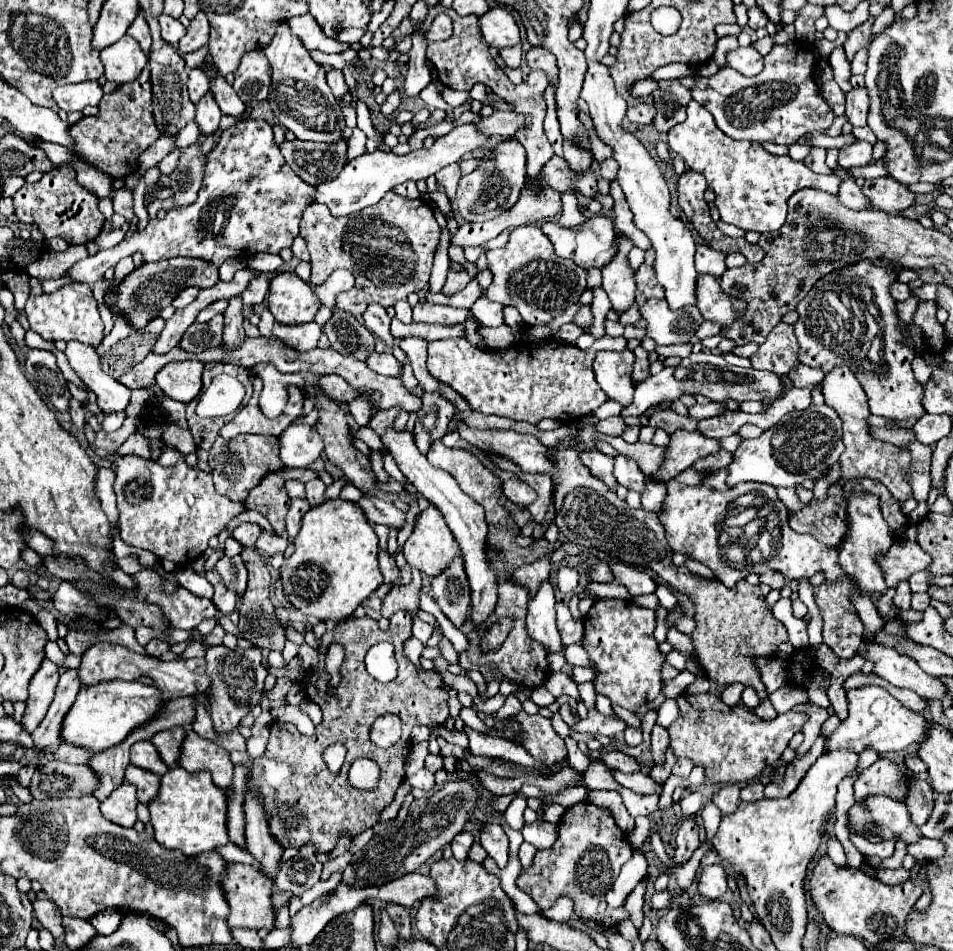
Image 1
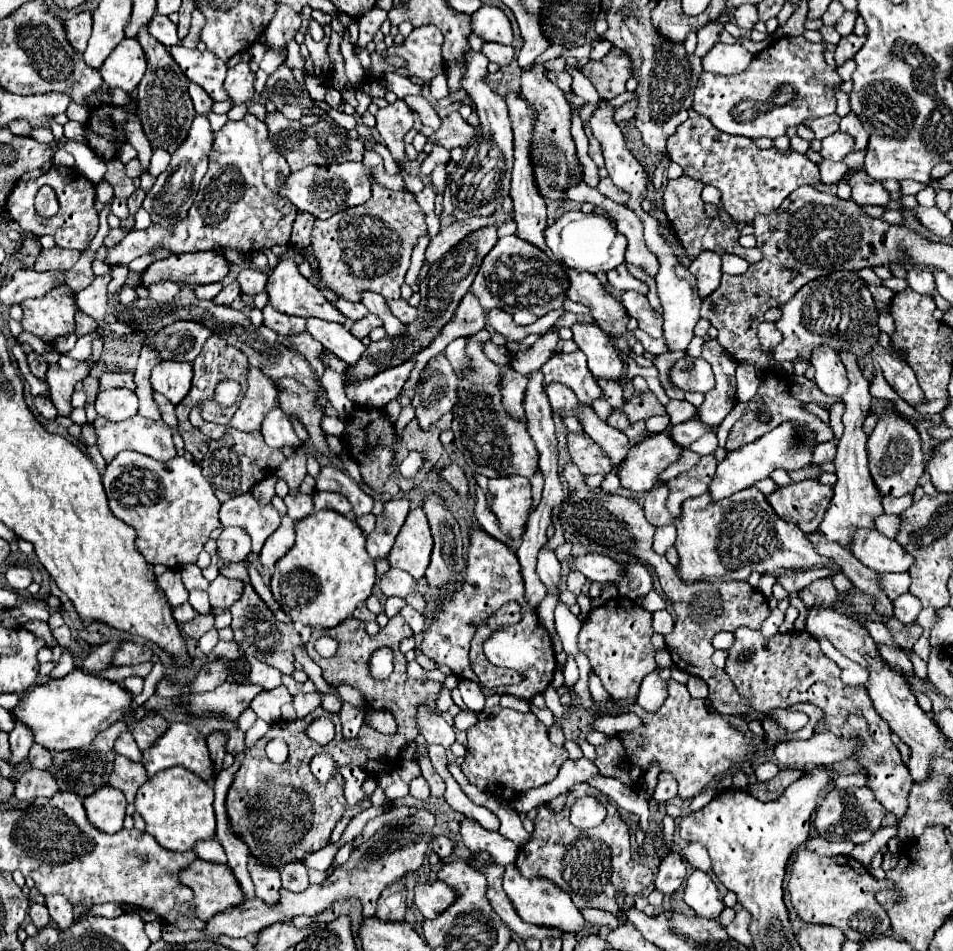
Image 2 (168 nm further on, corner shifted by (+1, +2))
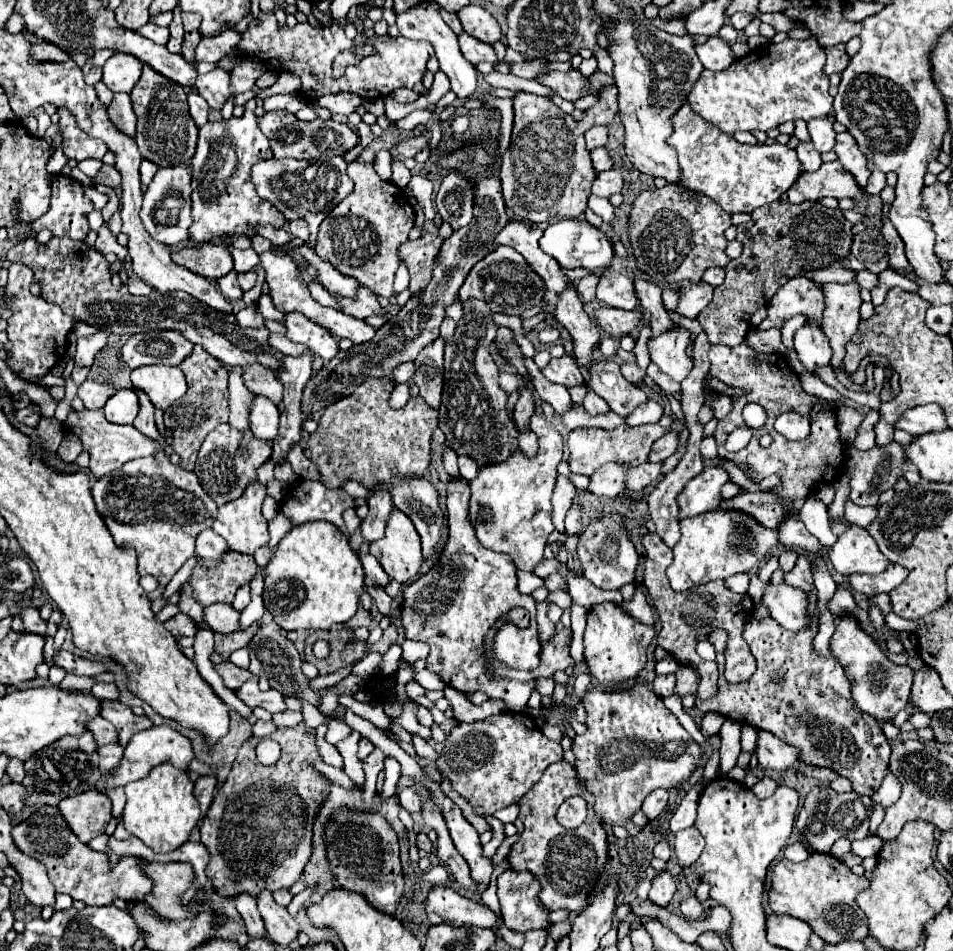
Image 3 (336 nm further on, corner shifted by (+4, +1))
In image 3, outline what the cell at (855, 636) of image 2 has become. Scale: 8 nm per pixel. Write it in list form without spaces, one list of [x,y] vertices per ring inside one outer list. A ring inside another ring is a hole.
[[[768,582],[762,604],[770,610],[770,616],[788,630],[796,632],[810,624],[810,618],[806,616],[806,594],[786,582],[780,586]]]

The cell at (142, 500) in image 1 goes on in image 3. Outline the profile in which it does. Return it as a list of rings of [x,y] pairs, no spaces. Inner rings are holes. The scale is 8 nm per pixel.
[[[158,450],[146,458],[130,460],[122,468],[106,474],[104,478],[98,478],[92,484],[92,498],[108,532],[114,536],[114,542],[124,550],[128,548],[136,550],[138,572],[142,576],[144,574],[156,576],[158,586],[166,586],[172,580],[172,576],[182,568],[182,564],[194,556],[194,540],[202,530],[212,526],[214,512],[218,508],[214,500],[210,500],[210,496],[202,490],[196,474],[186,472],[180,466],[172,464],[170,458],[164,454],[164,450]]]

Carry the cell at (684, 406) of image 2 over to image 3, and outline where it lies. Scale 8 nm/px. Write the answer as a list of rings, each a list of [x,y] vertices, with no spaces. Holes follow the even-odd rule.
[[[648,400],[648,402],[636,406],[636,408],[624,418],[624,422],[626,422],[628,426],[656,424],[656,422],[660,420],[660,416],[662,416],[662,406],[660,406],[658,402],[654,402],[654,400]]]

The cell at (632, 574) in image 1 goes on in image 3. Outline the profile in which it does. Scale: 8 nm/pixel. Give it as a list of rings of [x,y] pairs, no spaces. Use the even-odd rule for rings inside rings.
[[[544,558],[544,560],[534,568],[534,574],[540,576],[540,578],[546,578],[546,576],[552,574],[552,572],[562,572],[560,566],[562,566],[560,562],[556,562],[556,560],[546,560],[546,558]]]

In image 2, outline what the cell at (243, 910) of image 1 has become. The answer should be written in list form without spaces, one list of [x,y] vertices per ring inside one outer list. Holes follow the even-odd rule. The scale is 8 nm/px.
[[[197,859],[193,867],[181,873],[181,883],[193,887],[197,899],[197,917],[209,921],[221,911],[243,903],[245,895],[229,865]]]

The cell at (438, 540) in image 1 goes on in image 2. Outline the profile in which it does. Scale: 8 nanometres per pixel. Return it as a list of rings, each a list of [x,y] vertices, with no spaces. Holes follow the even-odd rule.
[[[417,507],[407,515],[407,521],[395,539],[395,545],[387,561],[391,567],[403,569],[411,573],[415,579],[421,579],[431,561],[431,551],[433,551],[433,537],[429,519],[425,511]]]

